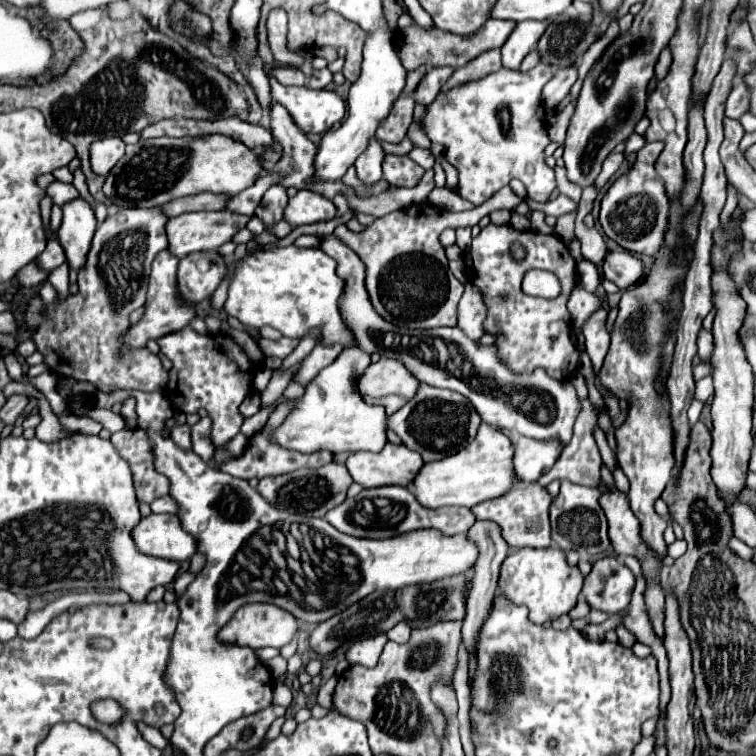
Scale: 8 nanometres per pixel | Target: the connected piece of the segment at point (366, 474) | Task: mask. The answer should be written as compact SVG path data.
M387 442L387 446L381 452L355 452L347 458L345 466L351 474L351 478L365 486L409 486L411 478L419 474L423 468L423 458L419 452L409 450L407 446L395 446Z

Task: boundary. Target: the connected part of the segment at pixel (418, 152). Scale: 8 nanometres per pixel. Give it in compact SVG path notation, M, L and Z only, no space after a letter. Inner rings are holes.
M415 147L409 153L409 158L419 164L425 170L432 169L435 164L435 157L428 149Z

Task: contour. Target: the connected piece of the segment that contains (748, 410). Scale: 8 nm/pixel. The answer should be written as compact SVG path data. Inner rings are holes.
M731 222L729 232L717 228L715 232L715 246L713 246L713 304L715 304L715 322L713 322L713 338L715 338L715 352L713 352L713 384L715 384L715 398L713 398L713 468L711 476L715 486L719 488L721 498L729 506L735 502L739 490L743 490L747 462L751 456L753 436L751 436L751 414L753 414L753 372L749 362L745 360L741 342L737 338L737 330L745 318L745 302L741 300L735 282L727 272L727 264L733 252L741 250L737 244L737 230L735 222Z

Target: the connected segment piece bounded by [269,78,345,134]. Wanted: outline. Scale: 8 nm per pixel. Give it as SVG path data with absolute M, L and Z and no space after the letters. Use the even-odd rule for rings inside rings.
M269 78L271 82L271 96L275 98L275 102L283 104L287 108L287 112L291 114L293 122L299 126L299 130L303 134L325 134L335 122L341 122L345 116L345 102L339 98L339 94L335 94L333 90L313 90L307 86L279 86L279 82L275 82L275 78Z

